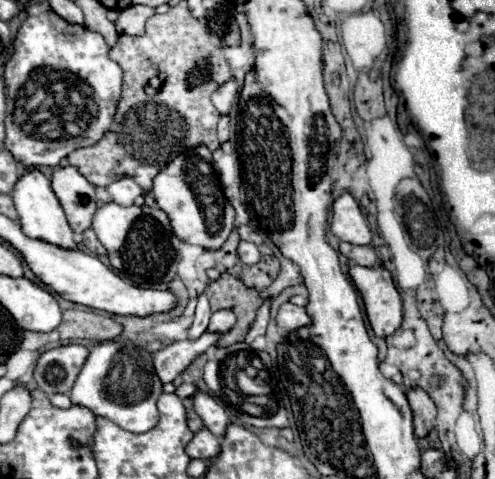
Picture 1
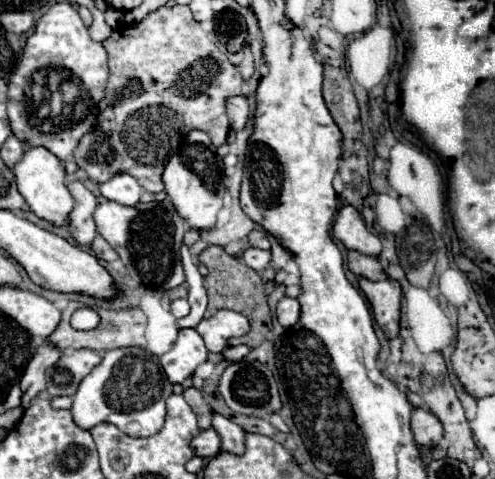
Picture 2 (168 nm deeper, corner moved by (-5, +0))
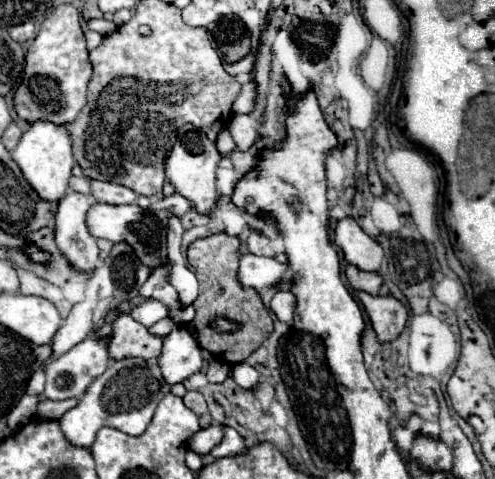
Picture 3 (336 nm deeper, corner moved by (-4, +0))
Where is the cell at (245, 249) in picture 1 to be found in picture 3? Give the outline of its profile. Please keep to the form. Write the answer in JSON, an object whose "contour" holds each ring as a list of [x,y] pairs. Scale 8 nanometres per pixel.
{"contour":[[[244,254],[240,258],[238,268],[238,282],[244,288],[266,288],[266,286],[278,286],[286,270],[286,264],[276,262],[274,258],[256,256],[256,254]]]}

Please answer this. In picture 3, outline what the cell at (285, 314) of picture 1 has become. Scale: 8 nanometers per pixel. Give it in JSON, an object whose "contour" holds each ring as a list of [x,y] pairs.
{"contour":[[[278,290],[270,302],[270,308],[282,322],[292,324],[294,310],[296,310],[296,296],[292,296],[292,292],[288,290]]]}

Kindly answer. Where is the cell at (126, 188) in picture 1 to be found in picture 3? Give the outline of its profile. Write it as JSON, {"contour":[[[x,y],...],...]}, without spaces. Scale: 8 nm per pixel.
{"contour":[[[92,180],[92,196],[102,202],[102,204],[132,204],[136,202],[138,194],[122,184],[112,184],[112,182],[100,182]]]}

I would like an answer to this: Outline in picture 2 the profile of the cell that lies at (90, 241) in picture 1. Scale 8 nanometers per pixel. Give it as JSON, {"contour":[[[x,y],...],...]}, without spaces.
{"contour":[[[97,236],[95,240],[93,240],[93,244],[91,244],[91,250],[93,250],[93,254],[97,256],[97,258],[101,258],[101,260],[107,260],[107,262],[113,262],[113,260],[117,260],[119,256],[117,256],[117,252],[101,238],[101,236]]]}

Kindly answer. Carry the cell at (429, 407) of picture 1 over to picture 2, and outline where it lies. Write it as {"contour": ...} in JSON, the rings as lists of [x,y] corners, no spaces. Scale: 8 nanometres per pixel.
{"contour":[[[413,408],[411,412],[411,430],[419,446],[437,446],[443,436],[443,426],[439,418],[423,408]]]}

